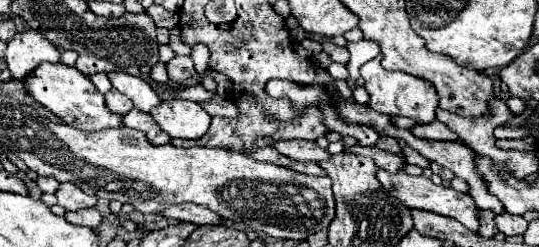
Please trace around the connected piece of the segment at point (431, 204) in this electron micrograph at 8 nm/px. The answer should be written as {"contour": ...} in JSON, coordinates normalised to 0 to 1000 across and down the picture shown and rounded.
{"contour":[[[699,684],[699,725],[707,733],[711,765],[722,773],[729,798],[737,798],[755,846],[781,846],[781,854],[800,854],[811,870],[826,870],[837,879],[852,903],[859,903],[863,919],[870,919],[874,935],[889,927],[889,887],[885,887],[885,830],[878,822],[874,789],[852,781],[837,757],[822,757],[822,749],[807,749],[800,725],[792,717],[766,717],[755,709],[751,692],[737,692],[737,700],[718,700],[711,684]]]}

